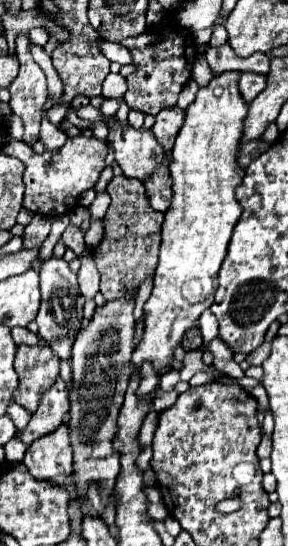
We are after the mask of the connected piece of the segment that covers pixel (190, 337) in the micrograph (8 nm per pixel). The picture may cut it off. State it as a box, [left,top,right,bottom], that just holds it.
[181,328,203,350]

